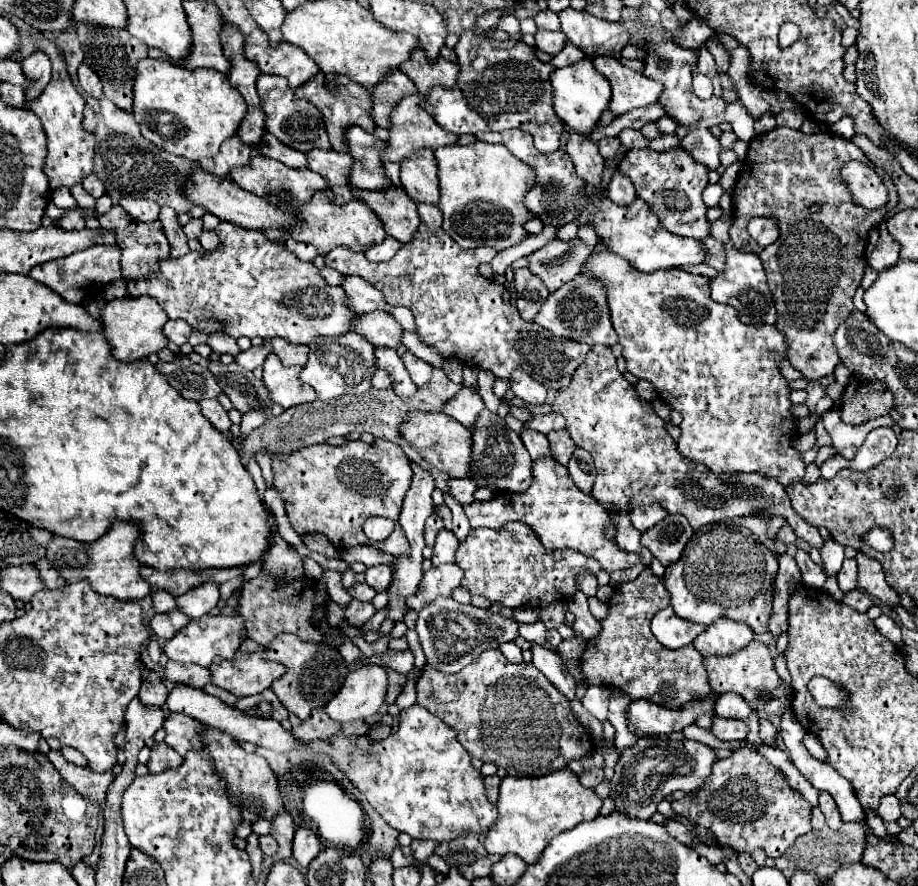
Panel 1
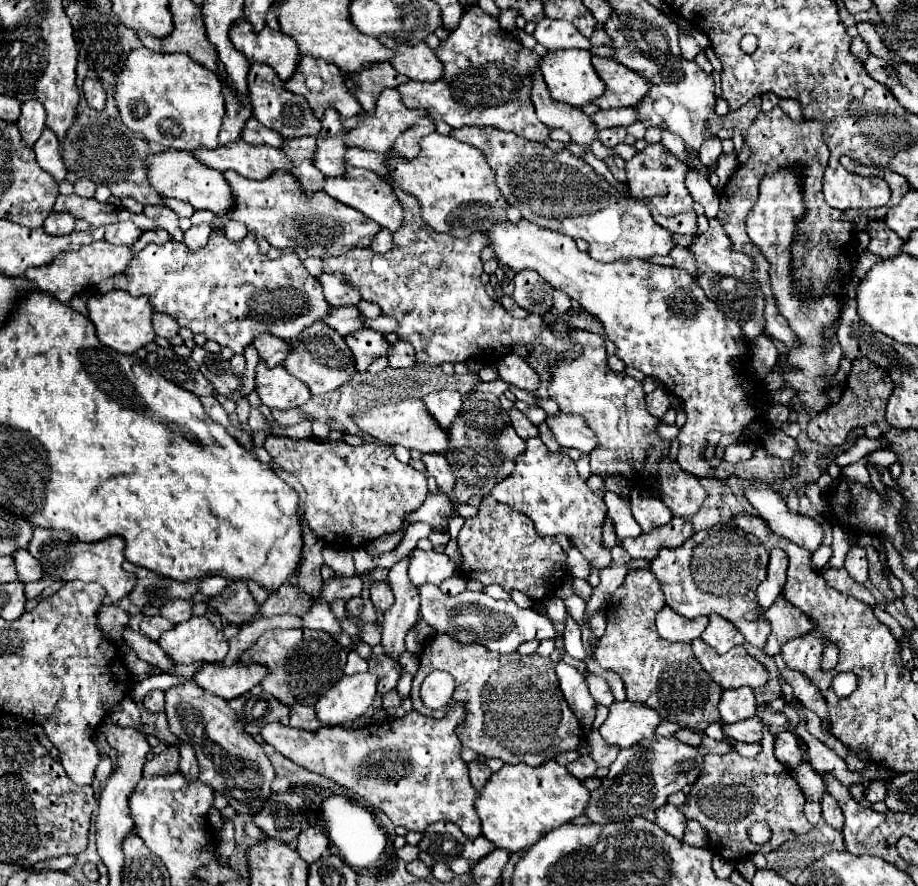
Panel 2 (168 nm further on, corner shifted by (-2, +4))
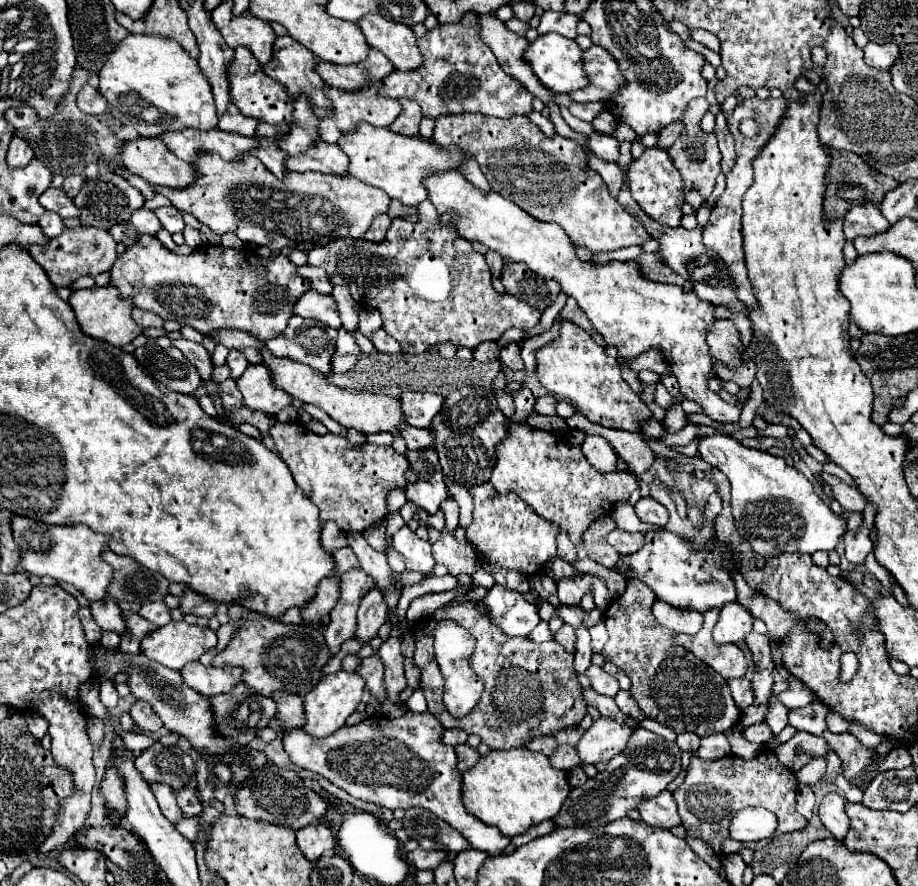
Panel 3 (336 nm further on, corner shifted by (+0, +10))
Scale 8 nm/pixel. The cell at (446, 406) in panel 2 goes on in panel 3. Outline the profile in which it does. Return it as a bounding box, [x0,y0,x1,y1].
[401,392,443,428]

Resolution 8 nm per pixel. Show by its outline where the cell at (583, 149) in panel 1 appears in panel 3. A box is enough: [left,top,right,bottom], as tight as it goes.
[479,14,553,104]

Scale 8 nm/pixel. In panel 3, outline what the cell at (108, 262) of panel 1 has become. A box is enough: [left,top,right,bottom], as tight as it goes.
[29,226,119,288]

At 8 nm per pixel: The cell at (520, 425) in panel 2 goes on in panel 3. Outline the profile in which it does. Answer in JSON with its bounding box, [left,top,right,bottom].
[495,392,515,418]

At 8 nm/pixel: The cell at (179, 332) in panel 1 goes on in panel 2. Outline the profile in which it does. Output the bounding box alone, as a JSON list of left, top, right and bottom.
[151,314,179,340]

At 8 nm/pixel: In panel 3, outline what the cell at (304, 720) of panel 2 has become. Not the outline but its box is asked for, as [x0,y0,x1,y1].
[271,692,305,730]

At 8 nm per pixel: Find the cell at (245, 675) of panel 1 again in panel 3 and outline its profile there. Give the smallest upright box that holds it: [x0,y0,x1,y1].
[181,662,243,696]

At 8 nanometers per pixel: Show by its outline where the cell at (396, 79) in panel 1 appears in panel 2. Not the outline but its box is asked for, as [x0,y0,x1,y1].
[343,62,409,114]

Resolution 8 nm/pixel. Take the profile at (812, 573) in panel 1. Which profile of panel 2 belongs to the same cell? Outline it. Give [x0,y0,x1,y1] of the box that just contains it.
[743,484,821,552]

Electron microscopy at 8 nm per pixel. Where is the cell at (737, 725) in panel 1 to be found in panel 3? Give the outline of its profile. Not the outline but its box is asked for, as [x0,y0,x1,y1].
[741,722,773,744]

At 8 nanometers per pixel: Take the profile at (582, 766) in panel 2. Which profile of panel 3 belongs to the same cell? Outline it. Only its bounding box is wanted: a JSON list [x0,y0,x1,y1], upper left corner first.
[549,746,581,772]

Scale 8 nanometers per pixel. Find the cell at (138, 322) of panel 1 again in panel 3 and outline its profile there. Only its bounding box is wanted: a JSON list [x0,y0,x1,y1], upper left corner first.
[69,286,143,348]

